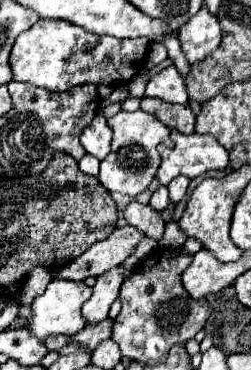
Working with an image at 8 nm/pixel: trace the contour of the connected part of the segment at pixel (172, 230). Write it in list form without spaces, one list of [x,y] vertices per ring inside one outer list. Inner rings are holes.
[[[168,222],[168,224],[166,224],[166,232],[164,232],[164,236],[160,238],[160,246],[162,246],[162,248],[182,248],[182,244],[186,242],[186,238],[188,238],[188,236],[182,234],[178,222]]]

